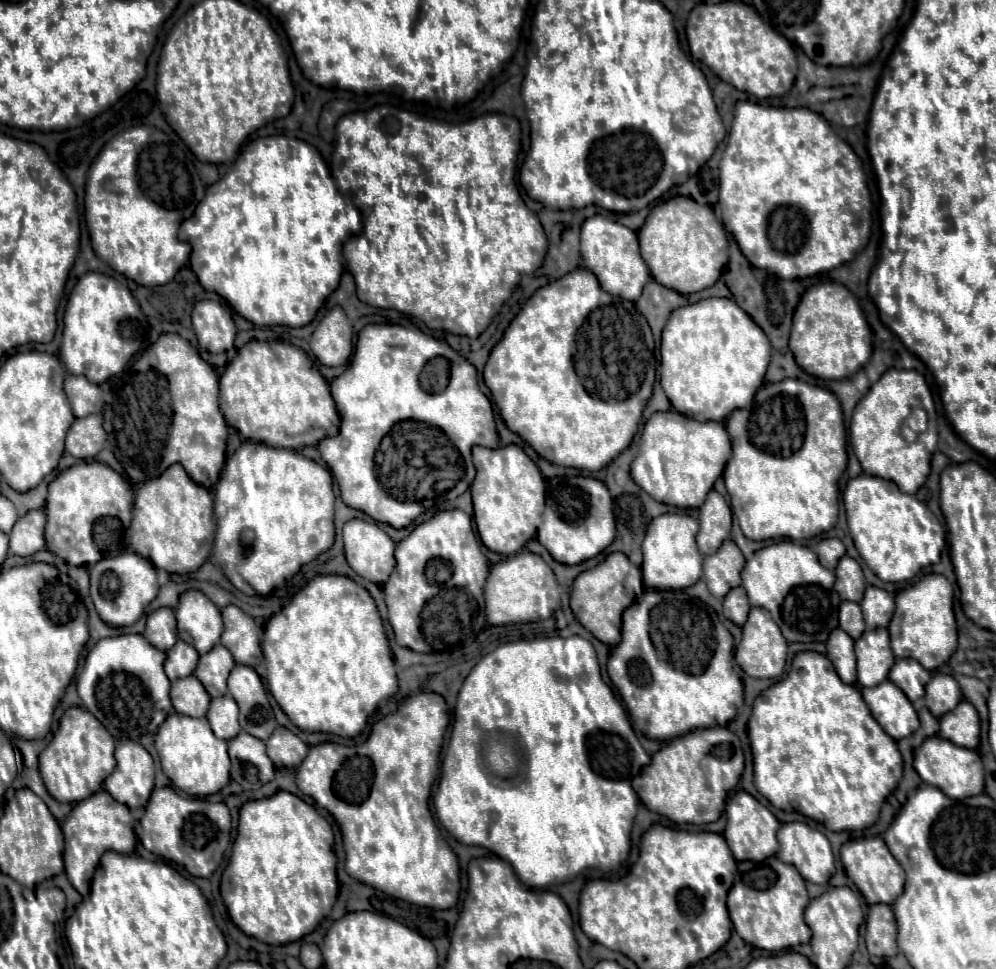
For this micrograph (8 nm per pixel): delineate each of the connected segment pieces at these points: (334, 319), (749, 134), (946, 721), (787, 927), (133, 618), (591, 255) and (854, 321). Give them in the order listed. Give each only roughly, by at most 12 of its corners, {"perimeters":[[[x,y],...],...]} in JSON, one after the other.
{"perimeters":[[[332,308],[312,334],[310,348],[324,366],[352,354],[352,324]],[[736,104],[726,232],[784,280],[872,234],[858,156],[808,108]],[[968,700],[940,718],[940,736],[974,750],[980,718]],[[772,856],[740,864],[728,912],[744,942],[810,942],[806,882]],[[136,552],[96,562],[90,596],[108,626],[136,624],[158,594]],[[600,214],[580,232],[602,290],[636,302],[650,270],[634,230]],[[846,286],[808,288],[790,350],[804,372],[850,378],[872,330]]]}

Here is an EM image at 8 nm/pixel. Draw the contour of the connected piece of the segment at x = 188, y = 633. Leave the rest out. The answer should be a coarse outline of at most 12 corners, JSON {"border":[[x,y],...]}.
{"border":[[198,590],[176,606],[178,636],[206,654],[220,642],[220,610]]}

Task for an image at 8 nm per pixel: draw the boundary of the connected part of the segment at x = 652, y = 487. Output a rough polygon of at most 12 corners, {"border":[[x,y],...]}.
{"border":[[676,410],[644,424],[632,478],[700,508],[724,472],[722,422]]}

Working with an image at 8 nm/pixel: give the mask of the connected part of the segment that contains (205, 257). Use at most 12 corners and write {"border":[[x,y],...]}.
{"border":[[252,140],[178,238],[256,326],[310,324],[362,232],[322,154]]}

